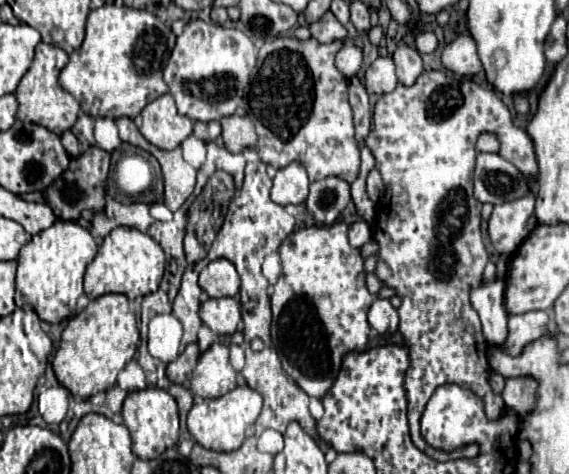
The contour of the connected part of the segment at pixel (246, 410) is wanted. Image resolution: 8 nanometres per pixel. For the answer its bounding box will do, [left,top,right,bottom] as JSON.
[186,386,262,452]

